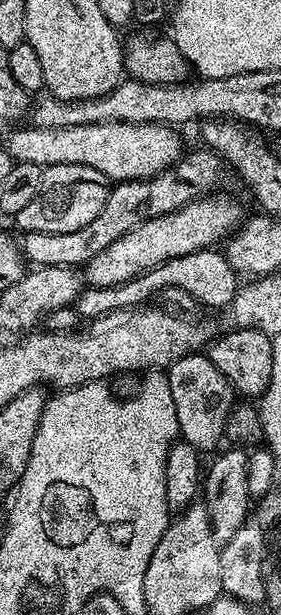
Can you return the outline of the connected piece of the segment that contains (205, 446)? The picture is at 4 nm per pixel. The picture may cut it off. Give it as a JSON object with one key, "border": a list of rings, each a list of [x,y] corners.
{"border":[[[192,353],[173,361],[165,374],[169,381],[169,393],[173,393],[173,405],[177,408],[177,425],[182,442],[193,445],[200,453],[214,452],[227,430],[227,414],[237,403],[235,388],[219,372],[217,365],[213,365],[210,357],[203,353]]]}

